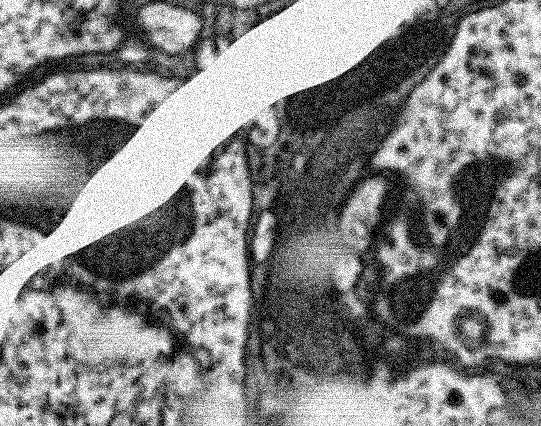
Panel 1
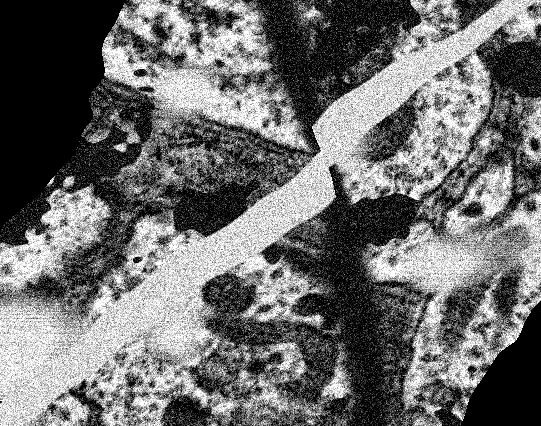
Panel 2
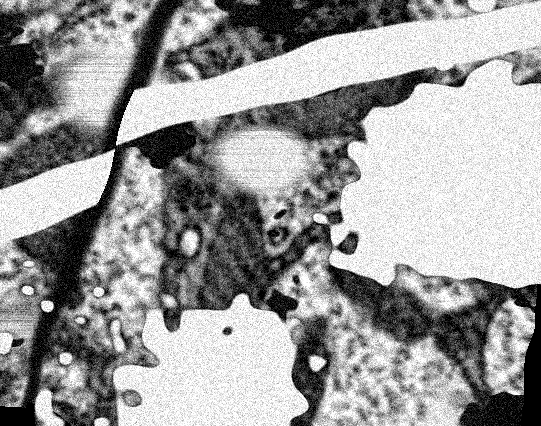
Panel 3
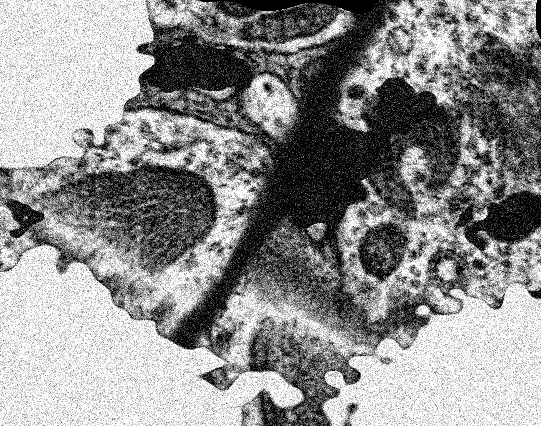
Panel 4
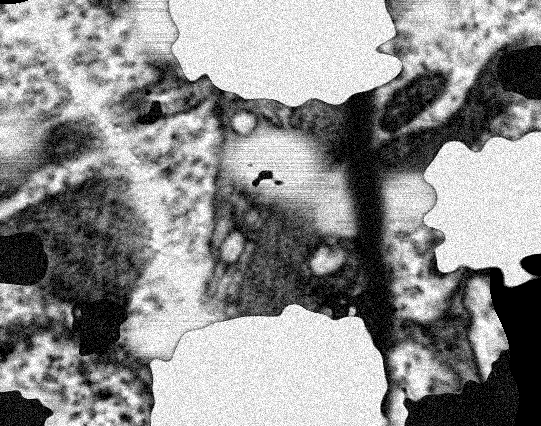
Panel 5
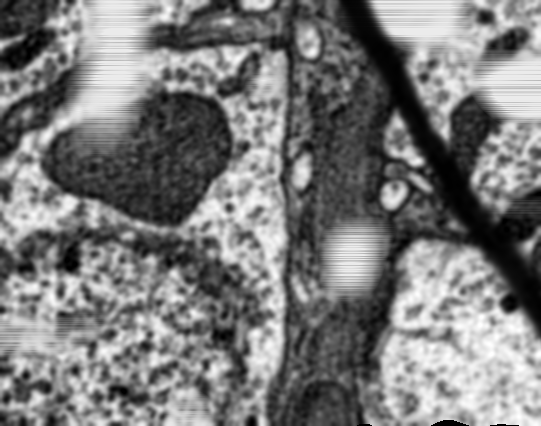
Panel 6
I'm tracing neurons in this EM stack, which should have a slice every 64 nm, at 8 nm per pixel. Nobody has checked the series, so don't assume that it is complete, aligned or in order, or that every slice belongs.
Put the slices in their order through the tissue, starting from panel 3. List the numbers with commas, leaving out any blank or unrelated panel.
3, 5, 6, 1, 4, 2

